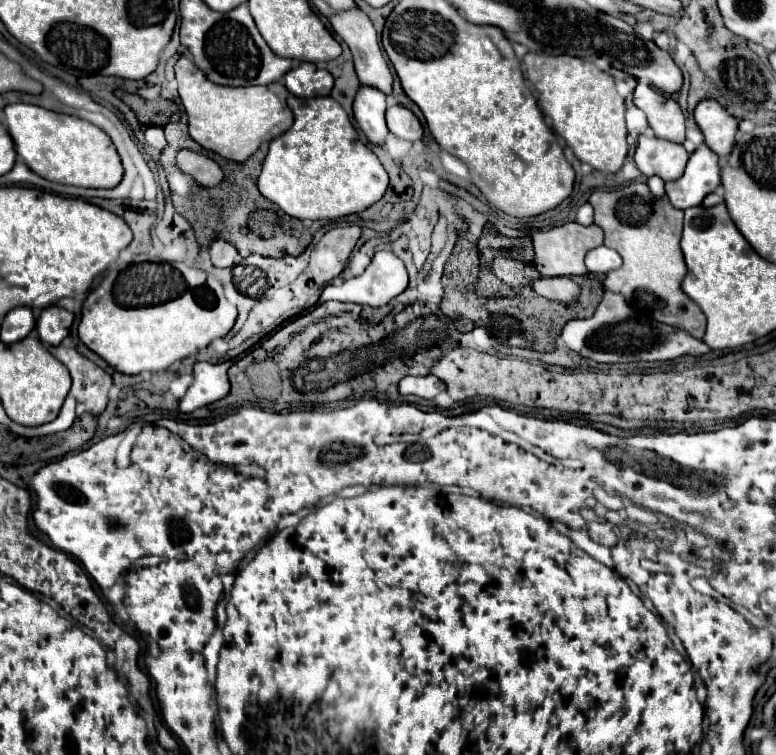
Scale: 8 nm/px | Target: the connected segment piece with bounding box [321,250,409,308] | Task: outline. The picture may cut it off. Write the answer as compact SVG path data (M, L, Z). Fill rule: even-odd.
M379 250L375 252L371 264L365 268L365 272L361 276L355 276L343 284L333 284L333 286L325 286L321 292L321 302L327 300L339 300L339 302L357 302L357 304L367 304L367 306L385 306L389 300L393 300L395 296L399 296L405 288L407 288L407 270L405 264L393 254L393 252L385 252Z

